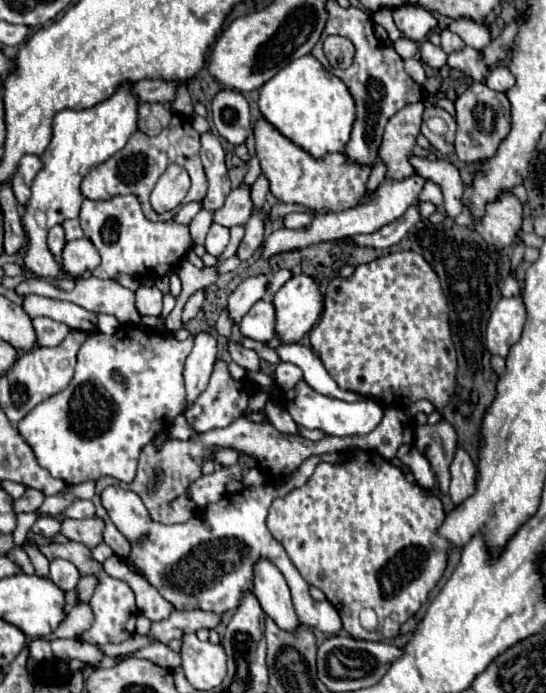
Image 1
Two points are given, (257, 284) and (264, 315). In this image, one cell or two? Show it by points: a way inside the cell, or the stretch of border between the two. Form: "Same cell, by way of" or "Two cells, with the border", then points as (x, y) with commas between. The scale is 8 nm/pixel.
Two cells, with the border (239, 324), (256, 302), (268, 297)

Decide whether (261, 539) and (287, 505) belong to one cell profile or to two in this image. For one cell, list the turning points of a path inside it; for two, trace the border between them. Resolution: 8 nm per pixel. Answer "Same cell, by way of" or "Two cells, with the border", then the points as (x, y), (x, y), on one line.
Two cells, with the border (293, 564), (284, 547), (274, 538), (273, 533), (268, 528), (268, 512), (270, 504), (276, 498), (285, 496), (294, 488), (304, 486), (312, 474)

